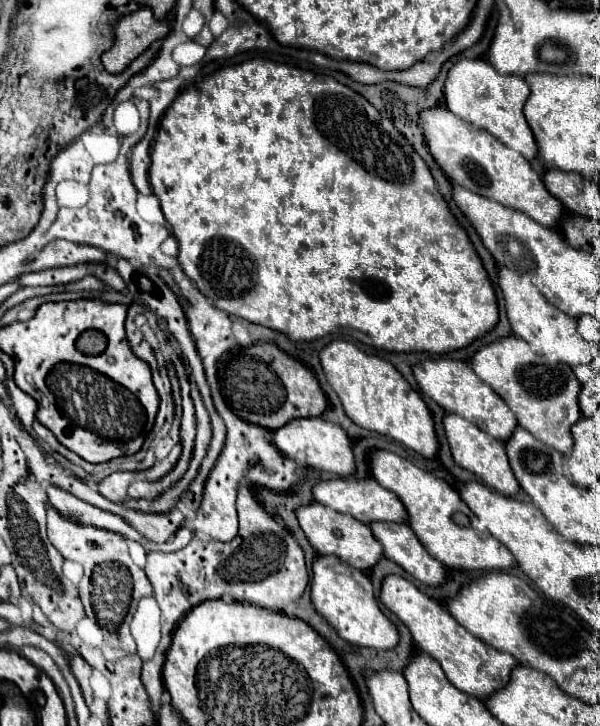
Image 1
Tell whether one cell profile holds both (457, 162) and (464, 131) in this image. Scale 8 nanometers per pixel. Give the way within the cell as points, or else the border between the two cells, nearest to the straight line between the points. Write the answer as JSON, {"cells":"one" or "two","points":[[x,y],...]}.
{"cells":"one","points":[[462,147]]}

